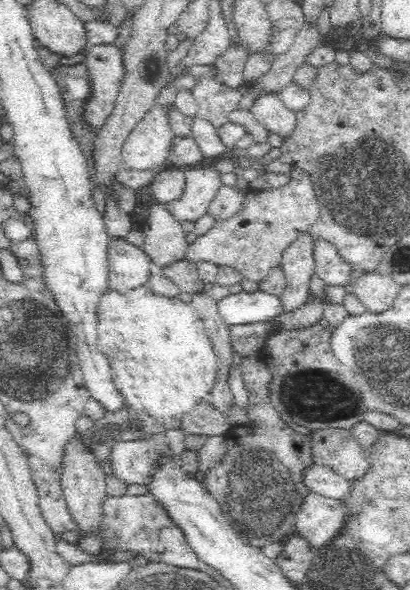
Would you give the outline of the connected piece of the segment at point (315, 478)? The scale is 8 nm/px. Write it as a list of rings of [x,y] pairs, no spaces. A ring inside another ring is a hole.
[[[313,464],[306,471],[304,484],[313,492],[327,498],[334,498],[335,500],[342,500],[351,494],[351,481],[339,478],[327,467]]]

